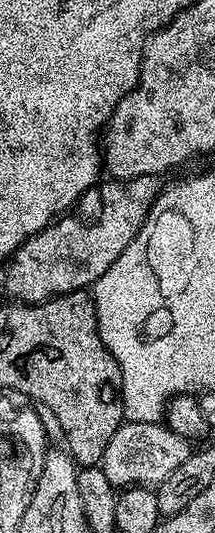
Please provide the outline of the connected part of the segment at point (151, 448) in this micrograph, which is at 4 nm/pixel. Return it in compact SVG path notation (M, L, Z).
M123 421L118 431L108 440L108 448L104 448L104 456L100 463L104 476L108 476L115 488L127 486L148 486L157 488L164 476L180 468L184 460L192 452L191 439L176 436L162 422L127 422Z

